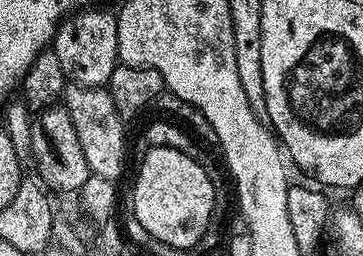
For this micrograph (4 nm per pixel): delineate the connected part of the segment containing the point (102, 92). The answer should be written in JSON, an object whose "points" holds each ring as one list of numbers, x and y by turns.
{"points":[[72,83,66,84,63,94,63,104,71,117,75,127,75,135,79,137,79,147,83,151,83,159,87,161,90,174,101,176,105,180,116,182,117,176,125,169,125,125,126,122,119,115,115,103,111,99,108,88,83,87]]}

